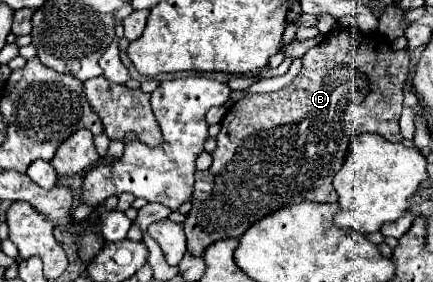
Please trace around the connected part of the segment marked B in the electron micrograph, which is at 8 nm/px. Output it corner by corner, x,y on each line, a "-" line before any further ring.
351,25
351,27
339,27
333,29
329,35
323,37
321,43
317,43
315,47
311,47
305,53
303,59
303,69
299,71
299,75
285,85
279,91
273,93
253,93
243,97
239,103
235,103
227,115
223,117
223,125
221,125
221,133
217,135
217,149
211,153
213,155
213,165
207,171
197,171
195,173
195,191
193,191
193,207
183,223
185,227
185,235
187,235
187,249
193,255
201,255
211,243
219,241
219,239
227,239
227,237
241,237
253,223
261,221
265,215
281,209
281,207
289,207
293,203
303,203
303,201
315,201
315,203
337,203
337,193
331,185
333,175
341,169
343,157
345,157
345,141
349,143
353,137
369,131
369,133
377,133
393,143
401,143
403,135
399,131
399,117
403,111
403,87
409,75
409,51
393,51
391,43
387,43
379,33
361,33
359,27

